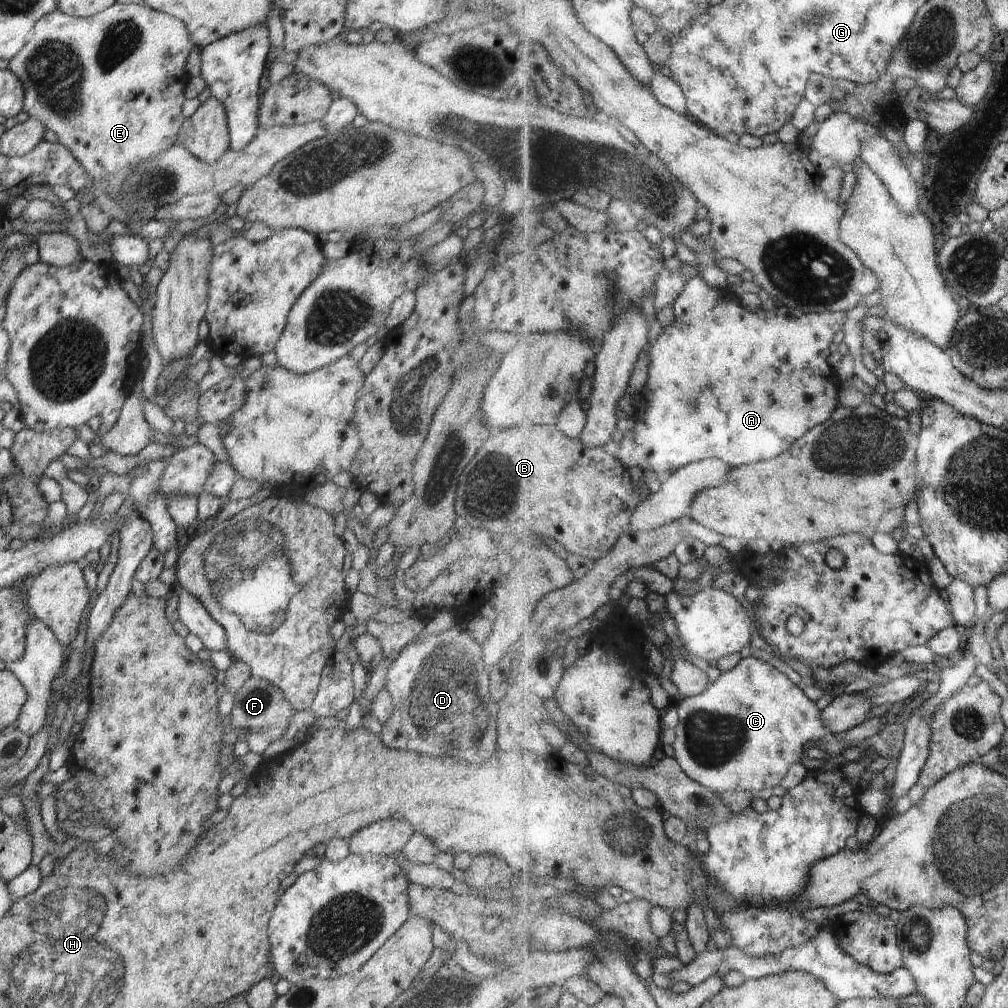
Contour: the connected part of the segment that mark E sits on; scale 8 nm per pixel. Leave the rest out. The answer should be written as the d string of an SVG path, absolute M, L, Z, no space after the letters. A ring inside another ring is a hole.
M115 3L93 16L84 18L64 15L57 9L36 22L30 40L22 48L22 51L10 60L8 69L20 78L20 82L24 86L24 108L22 111L29 114L30 117L40 120L46 129L52 130L58 136L58 143L62 144L74 156L86 175L93 181L94 186L105 181L107 183L106 195L121 202L123 198L122 186L129 173L135 171L141 163L158 157L163 154L163 151L176 144L176 136L178 136L180 126L185 120L182 106L186 100L184 95L186 81L189 79L189 75L185 71L185 63L194 48L187 36L184 24L180 20L153 10L145 4Z

